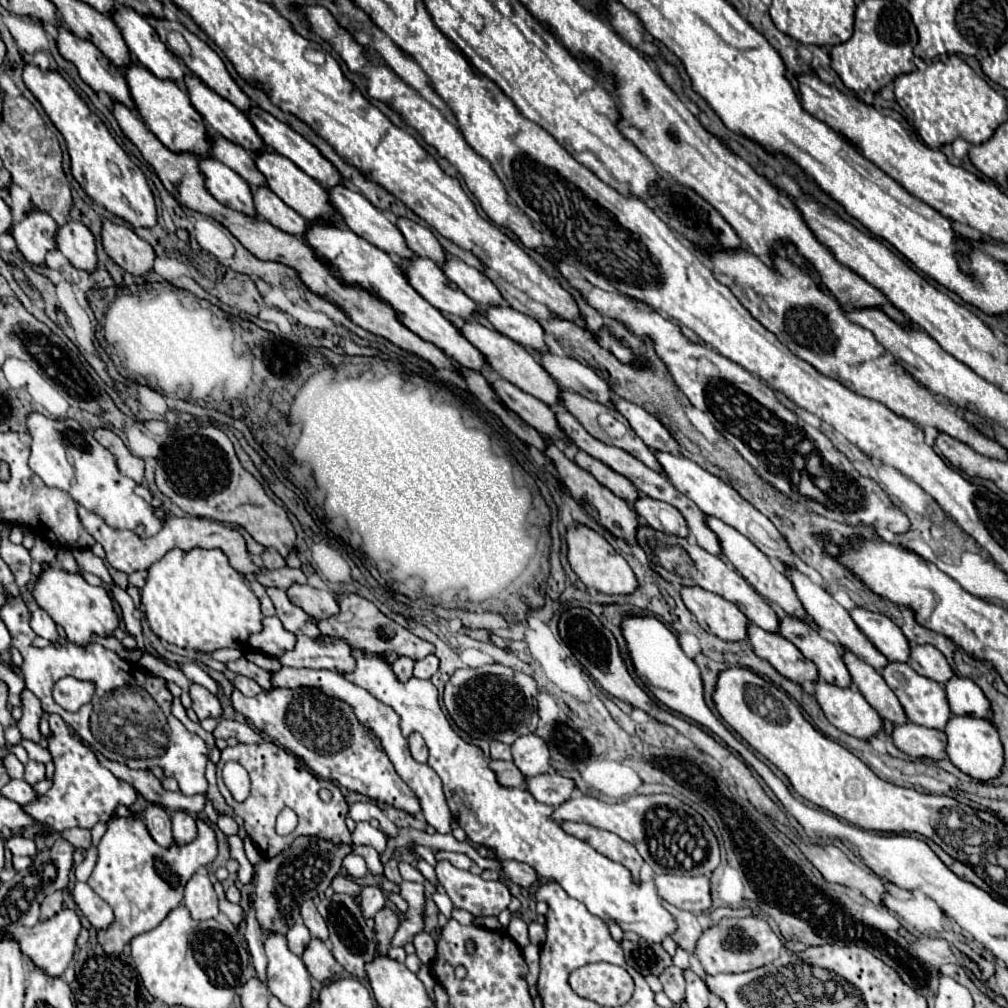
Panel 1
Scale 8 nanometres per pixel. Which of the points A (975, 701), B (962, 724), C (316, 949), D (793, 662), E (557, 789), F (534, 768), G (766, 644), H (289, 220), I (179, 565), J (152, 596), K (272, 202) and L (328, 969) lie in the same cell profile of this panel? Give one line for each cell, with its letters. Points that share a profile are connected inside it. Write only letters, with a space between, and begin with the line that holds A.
A
B
C L
D G
E
F
H K
I J

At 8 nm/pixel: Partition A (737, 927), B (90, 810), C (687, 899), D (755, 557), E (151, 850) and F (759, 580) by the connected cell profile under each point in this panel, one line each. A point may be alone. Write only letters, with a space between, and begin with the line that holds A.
A
B
C
D F
E

